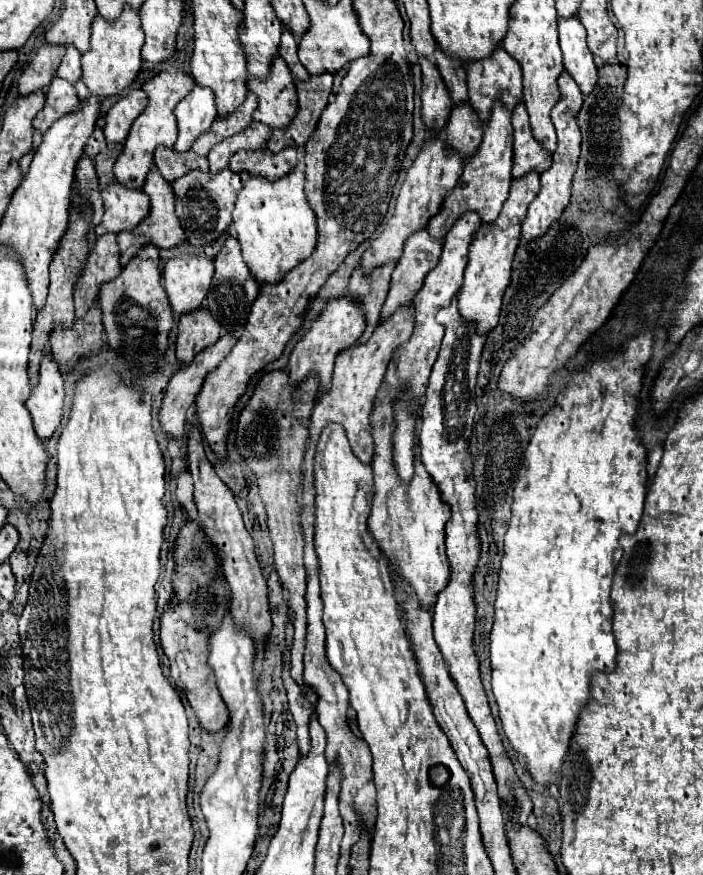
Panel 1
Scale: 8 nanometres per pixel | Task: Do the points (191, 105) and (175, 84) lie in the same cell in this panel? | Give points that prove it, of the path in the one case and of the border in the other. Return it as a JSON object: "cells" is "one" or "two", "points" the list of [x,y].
{"cells":"two","points":[[174,147],[178,133],[177,118],[173,113],[174,108],[197,85]]}

